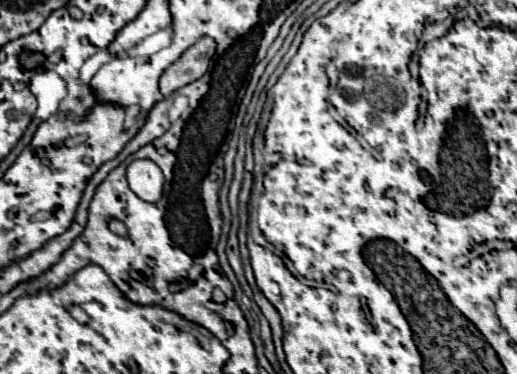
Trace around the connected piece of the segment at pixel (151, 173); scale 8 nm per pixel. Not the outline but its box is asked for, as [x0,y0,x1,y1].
[127,159,165,203]

